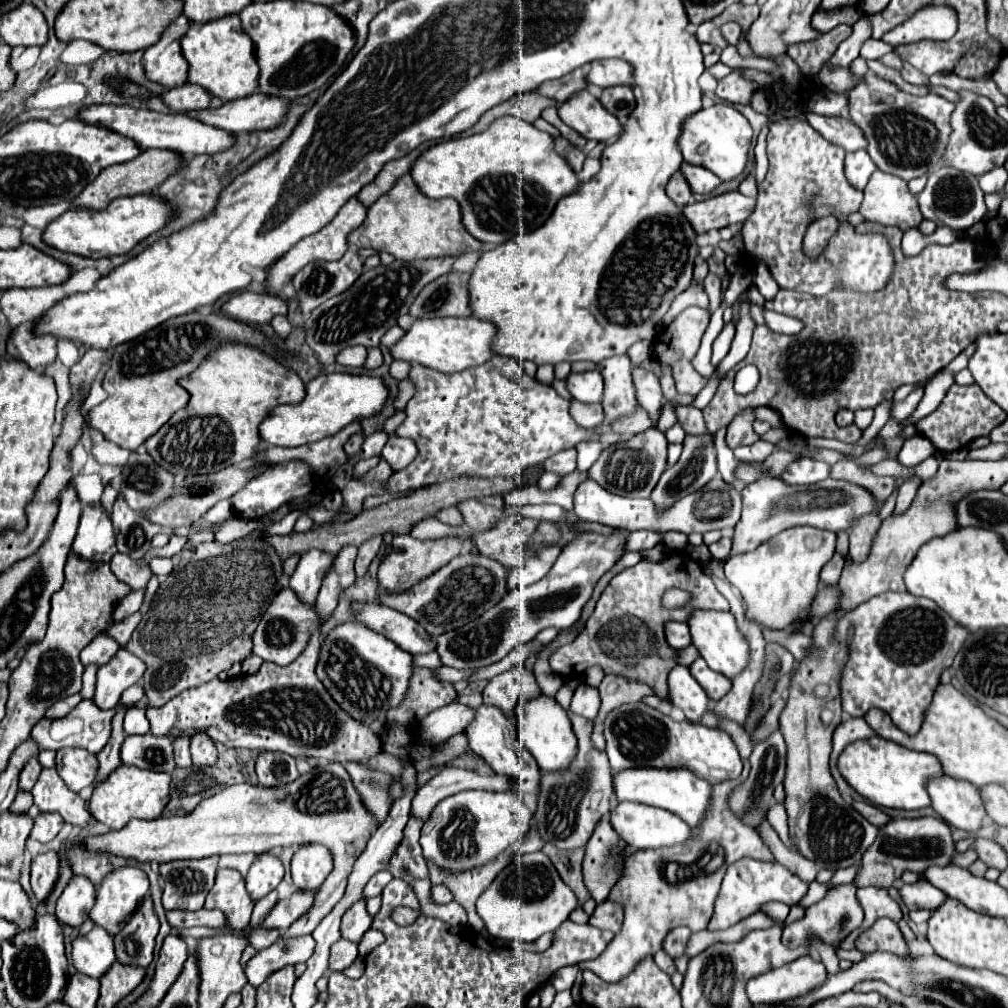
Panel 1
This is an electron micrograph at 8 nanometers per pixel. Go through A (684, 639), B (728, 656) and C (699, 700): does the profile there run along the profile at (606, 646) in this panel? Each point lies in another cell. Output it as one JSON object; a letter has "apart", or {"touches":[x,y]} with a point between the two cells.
{"A":{"touches":[665,634]},"B":{"touches":[706,610]},"C":{"touches":[667,682]}}

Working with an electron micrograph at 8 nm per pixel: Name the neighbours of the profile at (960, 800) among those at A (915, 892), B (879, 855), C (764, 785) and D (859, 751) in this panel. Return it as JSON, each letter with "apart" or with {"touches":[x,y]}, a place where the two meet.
{"A":"apart","B":{"touches":[944,821]},"C":"apart","D":{"touches":[928,791]}}

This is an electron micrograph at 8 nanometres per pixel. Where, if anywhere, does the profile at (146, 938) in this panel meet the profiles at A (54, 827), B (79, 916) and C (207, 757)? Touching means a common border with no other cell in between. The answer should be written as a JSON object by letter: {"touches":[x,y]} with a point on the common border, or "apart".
{"A":"apart","B":"apart","C":"apart"}

